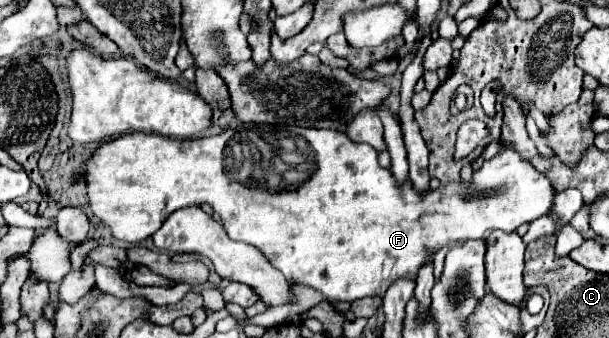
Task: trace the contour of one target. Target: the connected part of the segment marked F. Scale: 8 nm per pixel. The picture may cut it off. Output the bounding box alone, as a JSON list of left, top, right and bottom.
[86,124,554,302]

